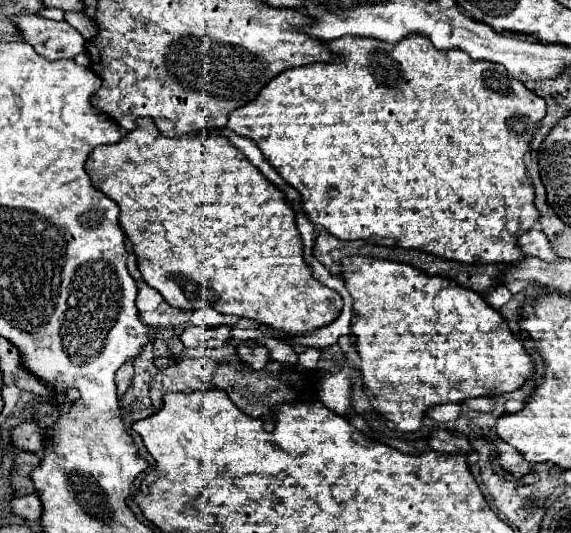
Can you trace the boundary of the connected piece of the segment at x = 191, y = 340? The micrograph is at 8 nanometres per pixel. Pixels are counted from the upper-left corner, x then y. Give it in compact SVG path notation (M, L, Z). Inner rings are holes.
M191 325L191 327L187 327L187 329L181 333L179 339L181 339L181 343L183 343L185 347L195 349L195 347L207 347L211 335L213 335L211 329L203 329L203 327Z

